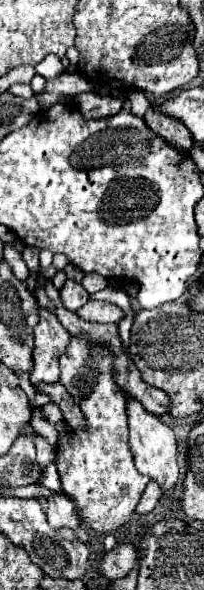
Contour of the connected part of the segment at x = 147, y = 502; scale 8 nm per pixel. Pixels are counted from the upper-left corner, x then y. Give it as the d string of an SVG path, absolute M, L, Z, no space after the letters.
M151 480L149 486L145 488L145 492L143 492L143 496L141 496L137 508L135 508L135 516L141 518L141 516L149 514L149 512L155 508L155 504L159 502L159 498L161 498L161 490L159 490L159 486Z

